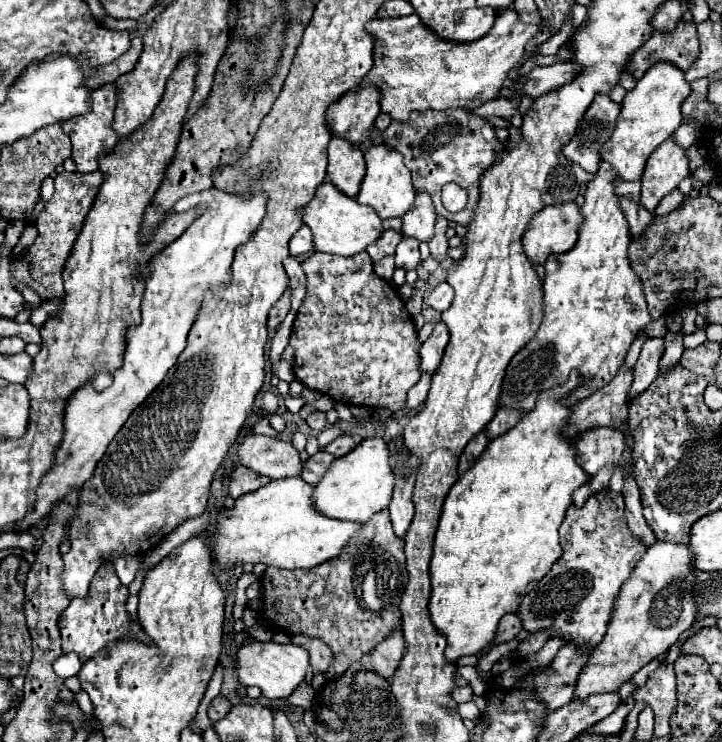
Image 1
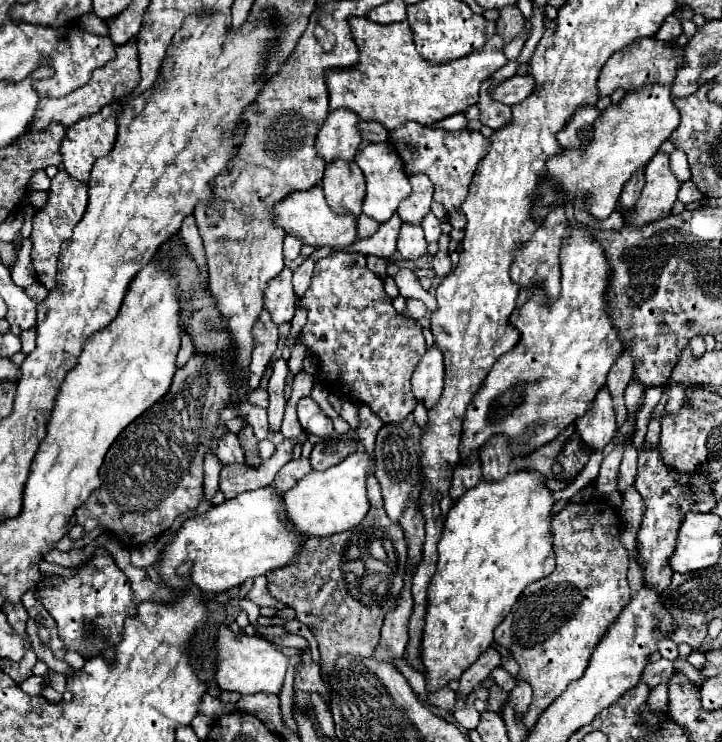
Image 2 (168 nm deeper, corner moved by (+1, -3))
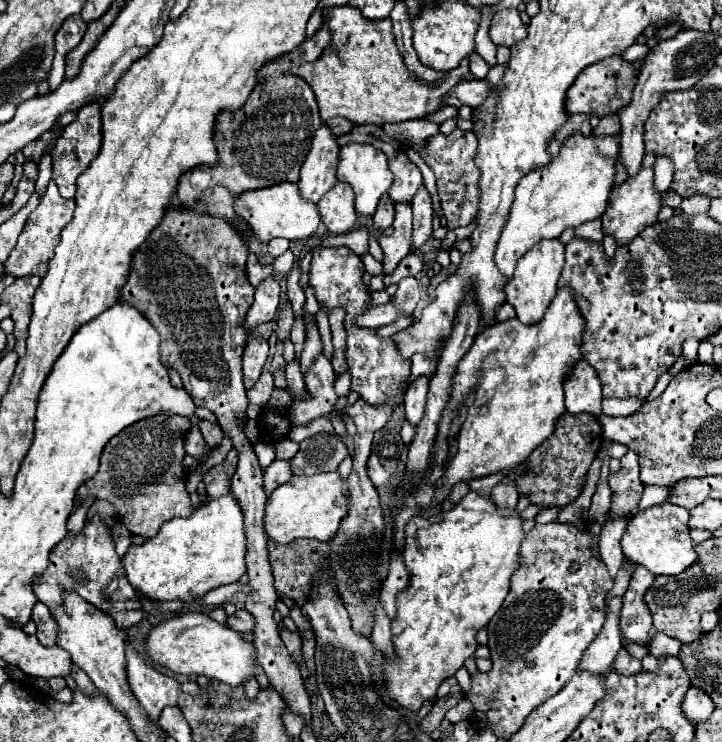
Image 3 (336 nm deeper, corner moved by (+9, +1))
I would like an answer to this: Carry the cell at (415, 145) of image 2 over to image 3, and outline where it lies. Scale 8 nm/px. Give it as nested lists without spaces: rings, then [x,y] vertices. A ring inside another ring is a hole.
[[[456,128],[452,134],[436,134],[426,140],[420,156],[434,170],[438,182],[440,206],[446,216],[446,228],[454,230],[458,226],[468,226],[478,212],[478,178],[480,170],[474,162],[478,148],[478,138],[474,132],[464,132]]]

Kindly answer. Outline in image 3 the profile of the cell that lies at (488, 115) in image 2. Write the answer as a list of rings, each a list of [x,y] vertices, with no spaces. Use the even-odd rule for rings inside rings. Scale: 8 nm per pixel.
[[[474,51],[470,55],[469,69],[476,79],[484,79],[490,69],[490,66],[477,52]]]

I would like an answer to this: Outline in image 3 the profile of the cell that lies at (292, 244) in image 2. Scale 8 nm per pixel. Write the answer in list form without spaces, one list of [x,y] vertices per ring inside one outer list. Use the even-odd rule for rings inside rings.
[[[284,238],[270,240],[270,242],[268,242],[268,254],[274,256],[274,258],[278,258],[280,254],[284,254],[284,252],[288,250],[288,246],[290,246],[290,240],[284,240]]]

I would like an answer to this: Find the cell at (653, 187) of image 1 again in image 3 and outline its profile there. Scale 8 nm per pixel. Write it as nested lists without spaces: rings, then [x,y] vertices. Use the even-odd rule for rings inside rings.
[[[642,168],[634,178],[628,178],[618,188],[612,188],[610,204],[602,216],[604,234],[612,234],[618,246],[628,244],[648,224],[654,224],[658,220],[660,208],[662,208],[662,194],[654,188],[654,168]]]

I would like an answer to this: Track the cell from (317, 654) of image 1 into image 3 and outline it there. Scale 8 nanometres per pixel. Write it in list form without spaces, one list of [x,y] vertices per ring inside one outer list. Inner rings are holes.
[[[236,610],[236,614],[226,620],[226,626],[230,626],[236,632],[252,632],[254,624],[256,622],[248,610]]]

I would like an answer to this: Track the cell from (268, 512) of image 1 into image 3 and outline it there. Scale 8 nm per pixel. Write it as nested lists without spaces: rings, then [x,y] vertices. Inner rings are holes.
[[[222,496],[196,508],[188,518],[172,518],[160,532],[140,546],[130,546],[122,558],[126,578],[136,592],[166,602],[192,602],[208,590],[238,582],[246,574],[246,532],[240,502],[234,496]]]

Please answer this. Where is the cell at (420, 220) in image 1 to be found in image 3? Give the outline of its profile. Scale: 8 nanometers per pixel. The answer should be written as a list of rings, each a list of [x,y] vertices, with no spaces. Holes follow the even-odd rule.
[[[400,152],[396,158],[390,158],[388,164],[394,174],[394,184],[388,190],[390,198],[394,200],[394,204],[400,204],[400,202],[410,204],[416,190],[422,186],[422,174],[418,166],[412,164],[404,152]]]

